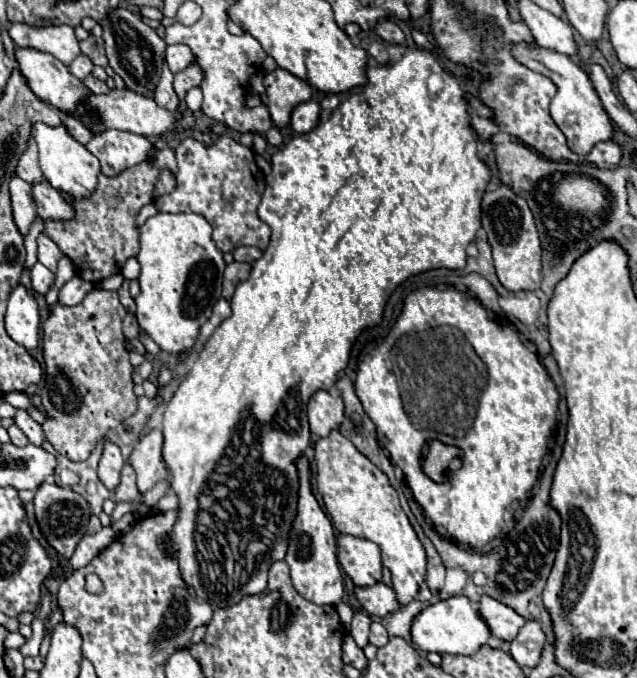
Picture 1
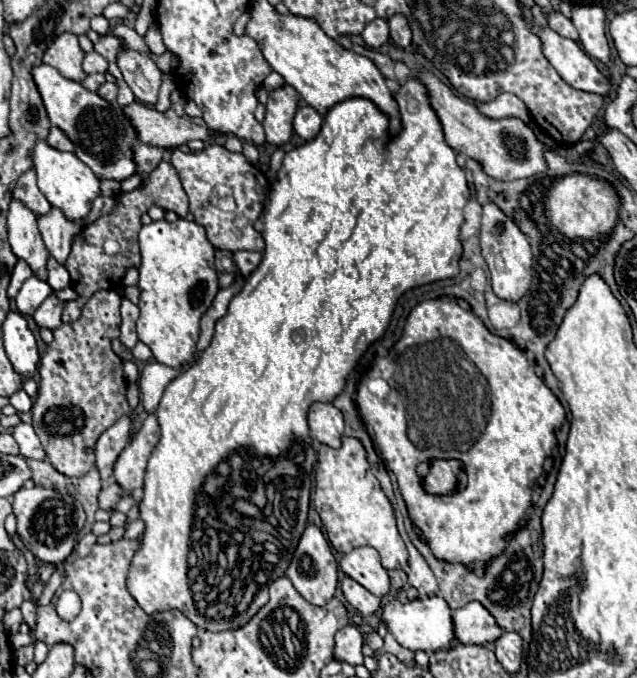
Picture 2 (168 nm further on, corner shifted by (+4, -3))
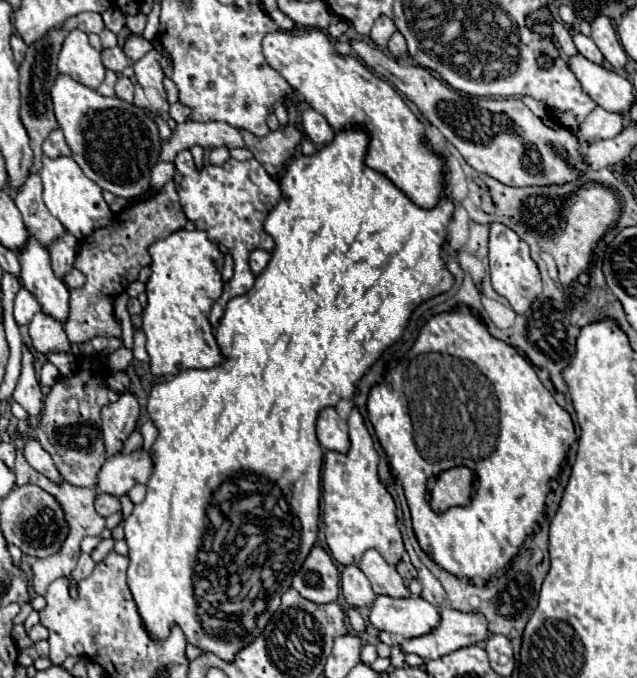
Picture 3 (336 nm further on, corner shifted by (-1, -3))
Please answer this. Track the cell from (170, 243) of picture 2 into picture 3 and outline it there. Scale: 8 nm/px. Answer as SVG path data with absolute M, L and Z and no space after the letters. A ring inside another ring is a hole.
M177 230L149 246L151 276L147 280L147 306L143 312L143 332L151 356L151 372L157 376L179 374L187 368L209 370L223 358L209 324L211 304L223 292L221 268L223 252L203 230Z

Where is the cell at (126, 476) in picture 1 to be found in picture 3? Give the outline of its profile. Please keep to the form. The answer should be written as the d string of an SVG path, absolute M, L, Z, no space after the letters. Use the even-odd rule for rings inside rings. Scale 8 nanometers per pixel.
M99 494L97 500L95 500L95 510L101 514L101 516L111 516L115 512L121 510L121 502L117 496L107 496L107 494Z

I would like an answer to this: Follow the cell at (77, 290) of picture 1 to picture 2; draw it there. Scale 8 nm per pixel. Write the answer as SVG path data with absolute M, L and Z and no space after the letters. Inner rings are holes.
M52 294L52 296L48 296L48 298L42 302L42 306L32 314L32 318L34 318L34 322L36 322L38 328L56 330L56 328L62 324L62 320L60 320L62 308L64 308L64 302L58 300L58 298Z

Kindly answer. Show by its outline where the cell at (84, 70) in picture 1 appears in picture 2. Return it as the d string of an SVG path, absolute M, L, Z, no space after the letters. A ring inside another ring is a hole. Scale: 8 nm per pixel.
M90 52L84 58L84 72L92 74L92 72L106 72L108 70L108 60L98 54L98 52Z

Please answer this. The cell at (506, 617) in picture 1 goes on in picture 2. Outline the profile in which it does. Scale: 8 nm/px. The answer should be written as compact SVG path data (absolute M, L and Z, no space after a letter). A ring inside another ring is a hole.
M470 602L452 612L456 644L492 644L502 634L496 620L480 602Z

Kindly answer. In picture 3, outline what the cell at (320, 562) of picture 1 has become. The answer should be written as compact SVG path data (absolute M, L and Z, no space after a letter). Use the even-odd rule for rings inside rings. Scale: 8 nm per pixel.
M315 544L303 562L301 570L293 578L293 588L307 600L325 604L335 602L339 594L339 572L333 558Z

